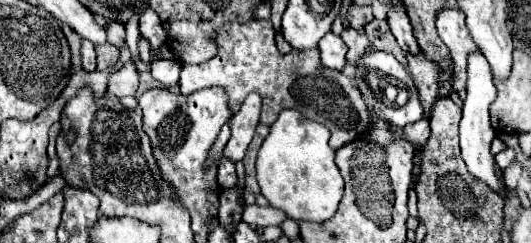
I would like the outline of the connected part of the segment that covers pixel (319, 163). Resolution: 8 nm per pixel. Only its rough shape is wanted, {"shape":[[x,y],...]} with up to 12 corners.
{"shape":[[283,110],[257,180],[293,220],[325,222],[343,198],[329,130]]}

